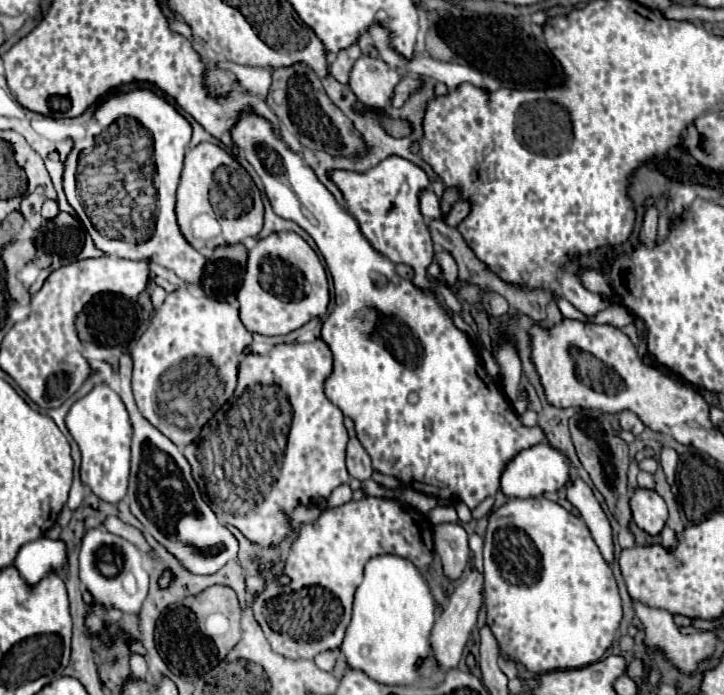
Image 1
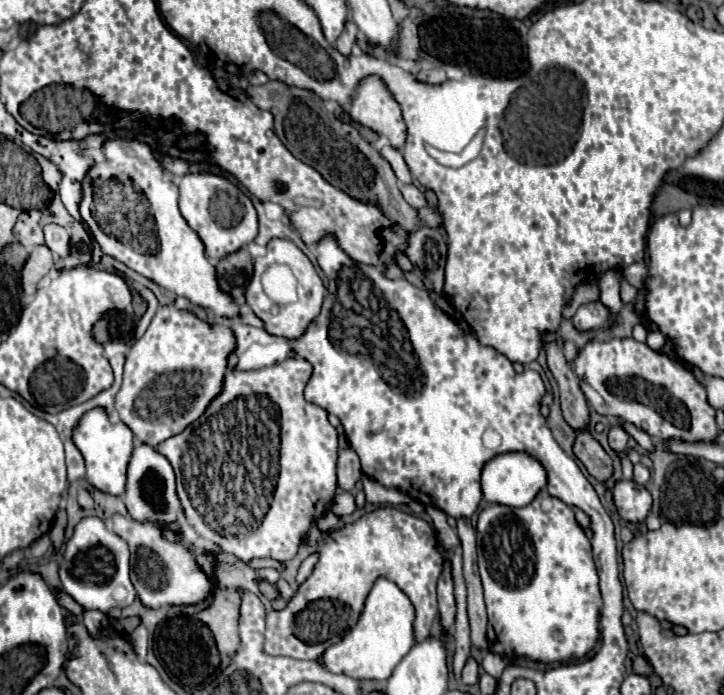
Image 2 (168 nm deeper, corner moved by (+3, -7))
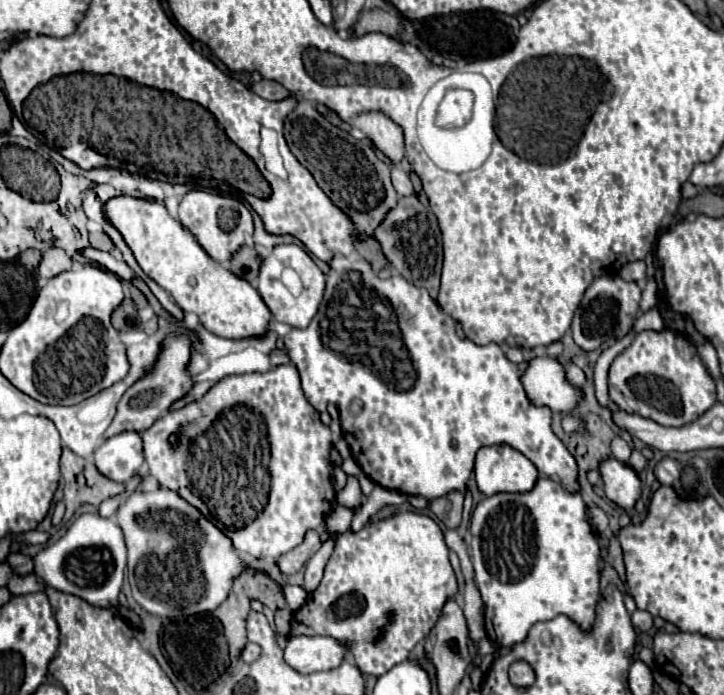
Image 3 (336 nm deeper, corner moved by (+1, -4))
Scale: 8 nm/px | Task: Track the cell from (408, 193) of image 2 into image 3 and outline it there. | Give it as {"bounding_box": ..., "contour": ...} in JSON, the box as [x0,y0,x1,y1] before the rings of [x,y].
{"bounding_box":[392,167,414,197],"contour":[[[392,167],[392,183],[394,183],[394,189],[398,191],[400,197],[408,197],[414,193],[414,187],[412,187],[412,181],[408,177],[408,173],[400,167]]]}

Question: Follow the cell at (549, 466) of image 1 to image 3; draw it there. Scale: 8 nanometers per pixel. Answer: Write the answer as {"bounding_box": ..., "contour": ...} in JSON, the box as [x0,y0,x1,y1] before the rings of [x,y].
{"bounding_box":[474,445,538,497],"contour":[[[492,445],[478,451],[474,479],[486,497],[494,493],[528,493],[538,481],[538,469],[510,445]]]}

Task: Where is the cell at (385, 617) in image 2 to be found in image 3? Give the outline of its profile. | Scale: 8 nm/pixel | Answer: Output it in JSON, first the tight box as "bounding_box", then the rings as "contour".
{"bounding_box":[284,637,348,673],"contour":[[[290,637],[284,649],[284,659],[300,673],[330,671],[342,665],[348,655],[348,645],[332,637]]]}

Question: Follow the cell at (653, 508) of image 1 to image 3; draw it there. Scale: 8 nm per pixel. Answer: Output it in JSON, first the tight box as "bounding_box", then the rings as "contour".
{"bounding_box":[600,459,642,511],"contour":[[[606,459],[600,463],[600,475],[604,479],[606,497],[624,511],[634,509],[634,503],[642,495],[642,487],[636,471],[626,463],[620,463],[616,459]]]}

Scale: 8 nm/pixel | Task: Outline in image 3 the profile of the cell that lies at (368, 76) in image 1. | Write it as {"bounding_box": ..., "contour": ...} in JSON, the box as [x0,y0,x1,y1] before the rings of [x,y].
{"bounding_box":[352,111,404,163],"contour":[[[366,111],[352,119],[354,127],[362,129],[374,145],[386,153],[394,163],[404,159],[404,133],[402,129],[382,111]]]}

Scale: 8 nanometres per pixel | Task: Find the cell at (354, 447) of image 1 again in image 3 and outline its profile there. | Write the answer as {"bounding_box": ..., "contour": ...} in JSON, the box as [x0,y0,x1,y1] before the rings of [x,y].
{"bounding_box":[338,477,362,507],"contour":[[[348,477],[346,487],[338,493],[338,503],[344,507],[360,507],[362,503],[362,493],[356,477]]]}

